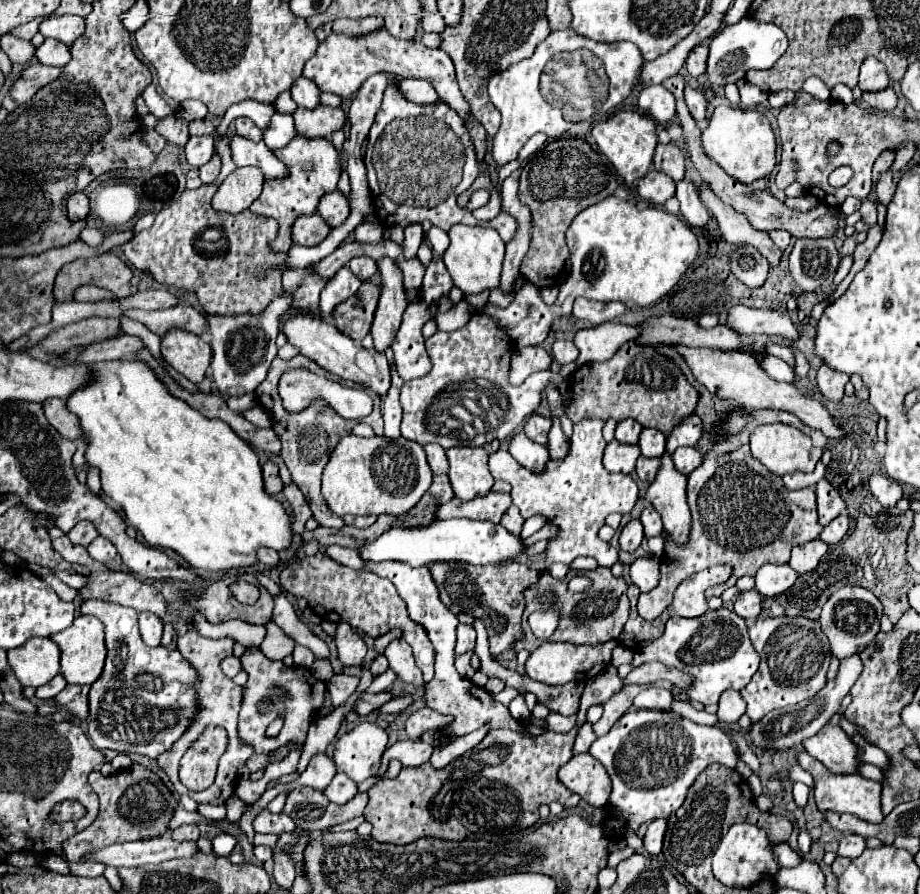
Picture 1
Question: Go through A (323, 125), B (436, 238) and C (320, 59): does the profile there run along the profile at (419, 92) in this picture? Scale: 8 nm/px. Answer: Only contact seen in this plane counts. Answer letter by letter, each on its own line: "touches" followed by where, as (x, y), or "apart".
A: apart
B: apart
C: touches (426, 81)

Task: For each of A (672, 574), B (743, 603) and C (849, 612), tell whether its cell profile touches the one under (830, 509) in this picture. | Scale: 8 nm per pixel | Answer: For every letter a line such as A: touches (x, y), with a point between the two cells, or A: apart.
A: touches (816, 508)
B: apart
C: apart

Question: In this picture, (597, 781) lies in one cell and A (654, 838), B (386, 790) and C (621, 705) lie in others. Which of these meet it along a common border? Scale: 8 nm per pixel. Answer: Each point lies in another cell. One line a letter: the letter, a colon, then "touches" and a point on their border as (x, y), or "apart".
A: apart
B: touches (565, 785)
C: apart

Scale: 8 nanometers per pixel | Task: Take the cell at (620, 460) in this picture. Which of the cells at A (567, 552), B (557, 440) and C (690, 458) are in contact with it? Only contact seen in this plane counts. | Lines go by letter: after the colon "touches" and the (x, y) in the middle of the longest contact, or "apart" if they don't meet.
A: touches (608, 470)
B: apart
C: apart

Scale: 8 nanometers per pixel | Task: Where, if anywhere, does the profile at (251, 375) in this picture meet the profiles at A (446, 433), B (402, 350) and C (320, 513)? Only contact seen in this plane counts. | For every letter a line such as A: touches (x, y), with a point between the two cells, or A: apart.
A: apart
B: apart
C: touches (266, 374)

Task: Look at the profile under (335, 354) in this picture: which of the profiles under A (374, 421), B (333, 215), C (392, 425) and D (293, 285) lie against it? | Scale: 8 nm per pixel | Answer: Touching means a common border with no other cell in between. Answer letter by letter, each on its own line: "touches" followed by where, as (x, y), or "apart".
A: touches (373, 391)
B: apart
C: touches (390, 381)
D: touches (296, 313)

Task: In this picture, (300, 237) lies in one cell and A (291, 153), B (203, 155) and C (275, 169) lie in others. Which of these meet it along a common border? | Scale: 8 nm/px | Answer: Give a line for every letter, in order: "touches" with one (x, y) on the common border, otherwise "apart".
A: touches (293, 223)
B: apart
C: apart

